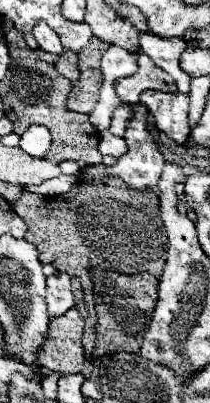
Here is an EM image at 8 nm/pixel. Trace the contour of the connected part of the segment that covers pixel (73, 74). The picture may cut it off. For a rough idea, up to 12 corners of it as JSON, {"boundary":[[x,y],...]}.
{"boundary":[[63,50],[55,68],[71,80],[79,82],[77,54]]}

